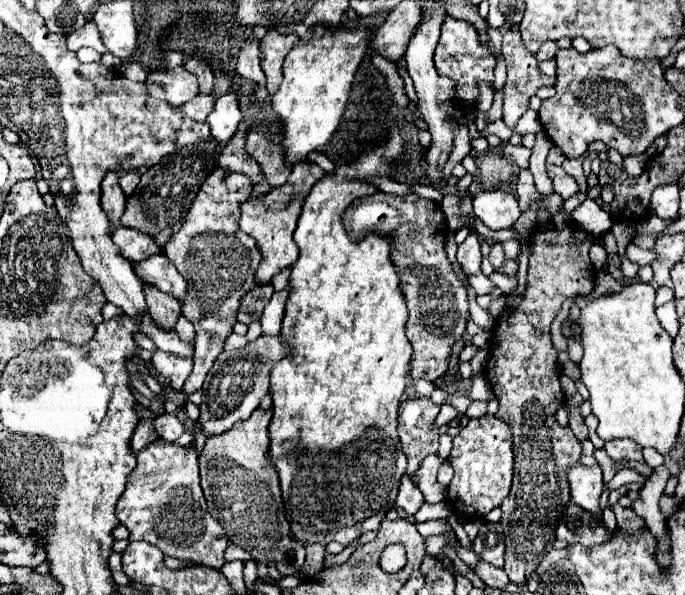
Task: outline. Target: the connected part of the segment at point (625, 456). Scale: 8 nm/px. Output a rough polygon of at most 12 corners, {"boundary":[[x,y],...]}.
{"boundary":[[630,440],[606,442],[608,456],[620,460],[644,462],[642,446]]}

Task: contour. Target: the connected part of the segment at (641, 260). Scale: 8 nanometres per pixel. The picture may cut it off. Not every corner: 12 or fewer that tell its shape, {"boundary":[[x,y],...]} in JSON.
{"boundary":[[628,244],[628,260],[646,266],[656,256],[636,244]]}

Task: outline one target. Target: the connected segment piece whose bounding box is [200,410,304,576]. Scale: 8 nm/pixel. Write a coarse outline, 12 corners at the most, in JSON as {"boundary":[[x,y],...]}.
{"boundary":[[272,410],[200,454],[208,512],[282,576],[302,570],[270,462]]}

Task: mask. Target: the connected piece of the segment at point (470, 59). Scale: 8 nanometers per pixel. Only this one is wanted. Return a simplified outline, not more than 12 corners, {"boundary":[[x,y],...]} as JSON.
{"boundary":[[444,20],[434,52],[454,100],[472,106],[496,60],[466,20]]}

